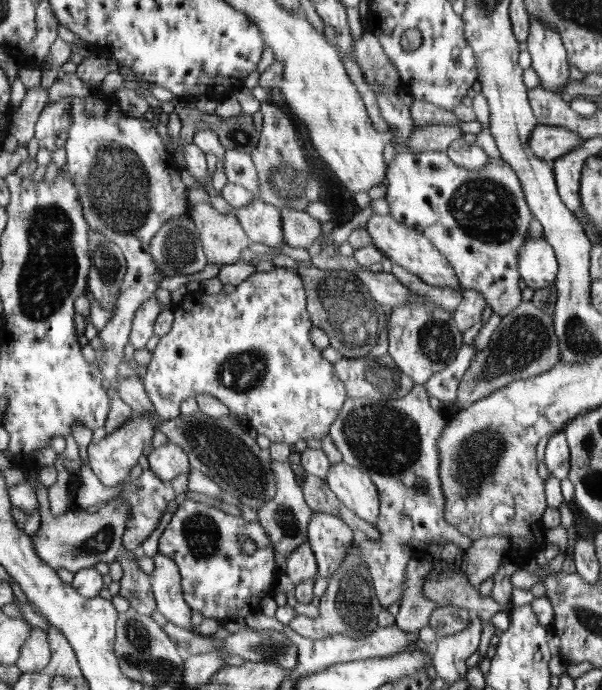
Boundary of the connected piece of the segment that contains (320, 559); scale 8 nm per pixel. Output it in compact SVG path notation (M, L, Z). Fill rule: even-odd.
M313 510L309 543L318 564L317 578L330 578L344 562L354 544L354 530L339 516Z

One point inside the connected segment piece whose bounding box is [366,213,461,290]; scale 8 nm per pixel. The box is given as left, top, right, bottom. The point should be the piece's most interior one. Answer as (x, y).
(406, 247)

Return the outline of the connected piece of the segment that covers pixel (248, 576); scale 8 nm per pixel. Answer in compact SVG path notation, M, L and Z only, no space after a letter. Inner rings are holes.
M187 499L178 504L176 512L158 540L158 550L172 557L178 564L181 573L181 589L185 600L189 602L194 612L200 612L208 618L226 618L232 614L245 617L247 614L260 612L260 602L270 596L274 598L272 578L274 578L274 555L270 538L266 536L265 528L257 521L247 521L242 516L228 514L206 503L193 502ZM252 540L256 544L255 553L248 554L242 550L242 542Z

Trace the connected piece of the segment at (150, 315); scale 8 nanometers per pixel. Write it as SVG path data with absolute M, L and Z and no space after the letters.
M150 297L138 308L133 319L133 328L130 332L129 342L134 351L145 348L151 336L154 336L154 324L160 312L160 303L157 297Z

